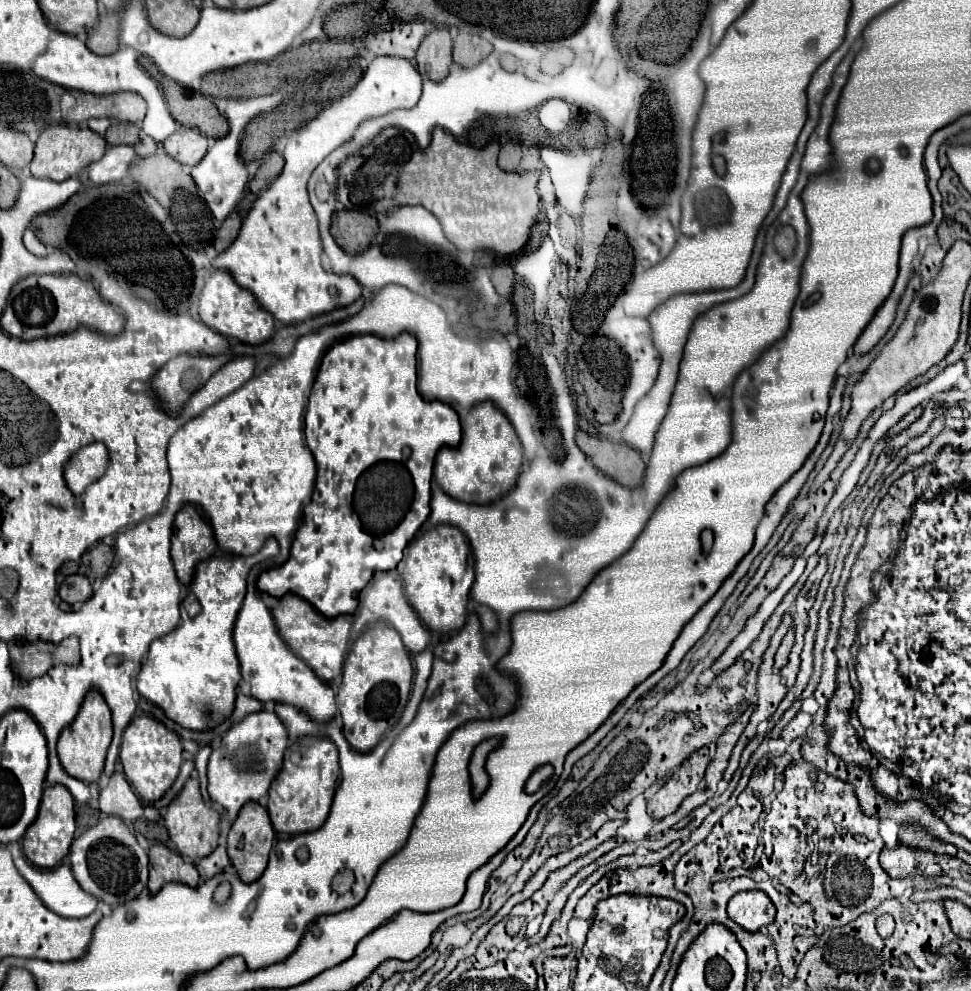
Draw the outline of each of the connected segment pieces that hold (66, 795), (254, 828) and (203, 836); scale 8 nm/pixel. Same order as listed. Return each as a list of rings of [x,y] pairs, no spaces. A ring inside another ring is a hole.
[[[48,785],[42,793],[40,801],[40,813],[34,819],[34,823],[26,829],[22,837],[22,849],[24,855],[38,867],[54,867],[62,861],[62,857],[68,853],[70,843],[74,839],[76,821],[74,821],[74,797],[66,787],[62,785]]]
[[[256,801],[244,803],[244,807],[240,809],[240,813],[238,813],[238,817],[232,823],[232,829],[228,833],[228,857],[234,863],[234,867],[238,871],[238,877],[244,883],[256,881],[262,875],[262,871],[266,869],[268,853],[272,849],[274,837],[276,837],[276,831],[274,831],[274,827],[270,823],[270,817],[268,817],[266,807],[262,807]]]
[[[192,775],[186,781],[182,791],[168,805],[166,815],[164,815],[164,825],[166,825],[168,835],[170,835],[170,839],[176,845],[180,855],[186,855],[190,859],[202,859],[202,857],[210,855],[216,849],[218,837],[220,837],[220,813],[212,811],[204,803],[204,799],[200,795],[200,785],[198,785],[196,775]]]

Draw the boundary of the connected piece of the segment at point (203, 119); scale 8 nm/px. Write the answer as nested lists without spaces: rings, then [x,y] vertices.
[[[158,79],[162,83],[162,91],[172,111],[172,117],[178,123],[186,127],[198,127],[208,137],[224,137],[228,133],[228,121],[224,115],[218,113],[212,99],[204,97],[202,93],[190,91],[174,83],[172,79]]]

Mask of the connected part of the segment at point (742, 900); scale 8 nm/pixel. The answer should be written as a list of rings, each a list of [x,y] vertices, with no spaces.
[[[742,891],[728,901],[728,915],[746,931],[758,931],[774,921],[776,909],[762,891]]]

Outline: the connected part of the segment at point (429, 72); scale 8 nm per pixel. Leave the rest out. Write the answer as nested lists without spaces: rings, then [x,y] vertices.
[[[436,27],[424,37],[418,47],[416,61],[418,71],[424,77],[432,81],[440,81],[446,77],[452,65],[452,37],[448,27]]]

